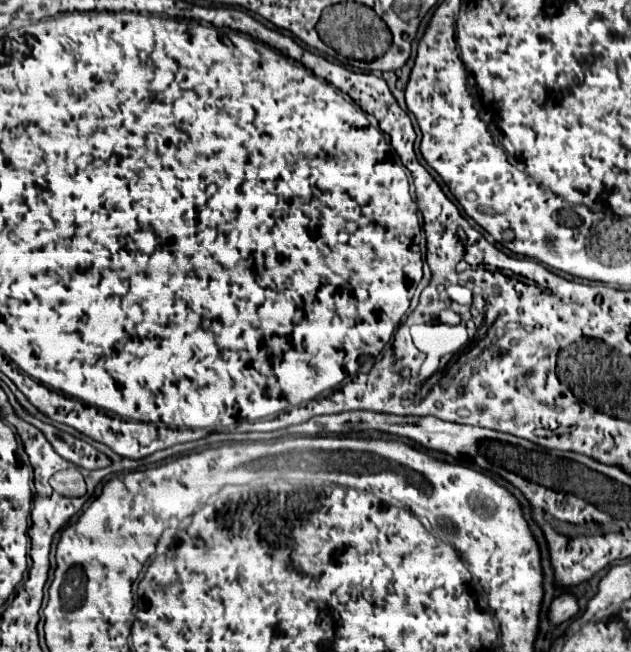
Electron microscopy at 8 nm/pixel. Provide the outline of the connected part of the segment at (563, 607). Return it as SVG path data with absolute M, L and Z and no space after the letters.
M562 593L560 597L556 597L552 601L552 609L548 613L548 619L558 625L562 621L568 621L570 617L574 617L578 613L578 599L574 593Z

